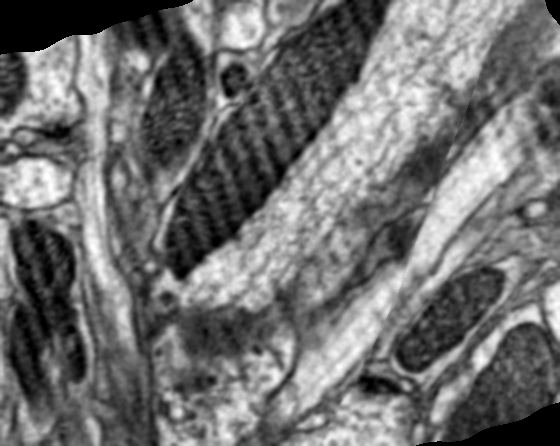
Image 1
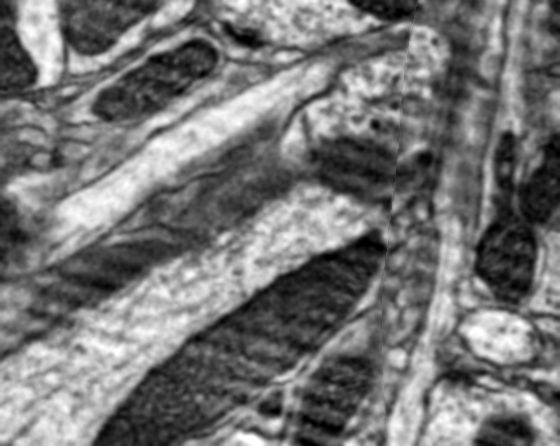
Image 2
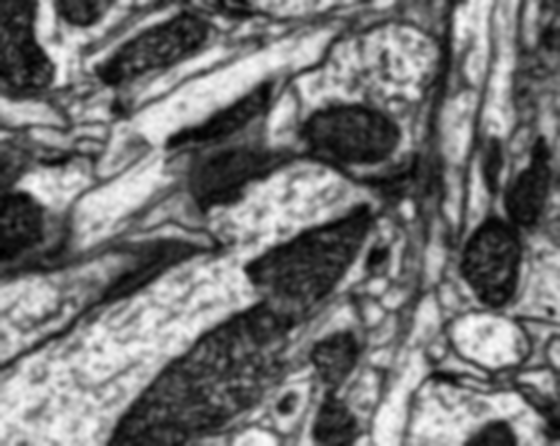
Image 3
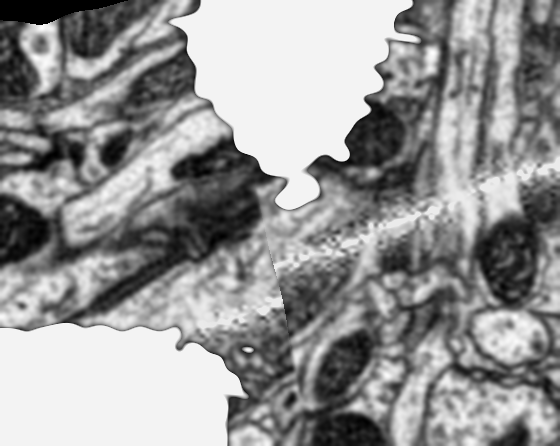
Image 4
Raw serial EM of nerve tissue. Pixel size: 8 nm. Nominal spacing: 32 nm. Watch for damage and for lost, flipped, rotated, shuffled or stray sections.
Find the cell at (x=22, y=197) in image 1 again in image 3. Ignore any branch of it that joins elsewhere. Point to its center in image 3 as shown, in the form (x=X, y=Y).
(x=493, y=342)

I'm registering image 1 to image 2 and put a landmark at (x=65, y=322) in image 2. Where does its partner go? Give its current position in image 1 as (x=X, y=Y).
(x=453, y=102)

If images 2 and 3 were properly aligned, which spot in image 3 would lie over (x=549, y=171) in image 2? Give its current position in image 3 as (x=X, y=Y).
(x=535, y=172)

